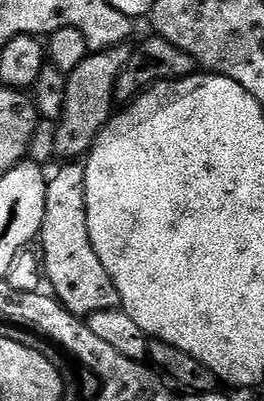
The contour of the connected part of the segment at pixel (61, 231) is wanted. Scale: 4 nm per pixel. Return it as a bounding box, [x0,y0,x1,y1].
[39,162,121,318]

